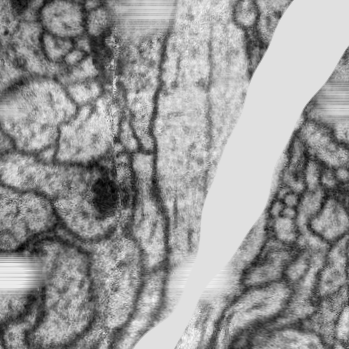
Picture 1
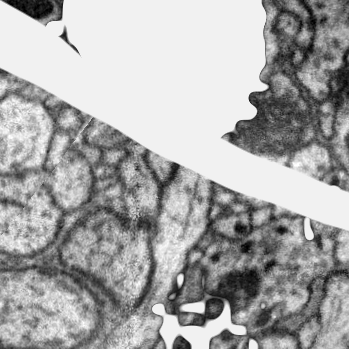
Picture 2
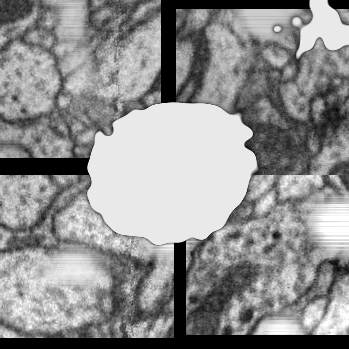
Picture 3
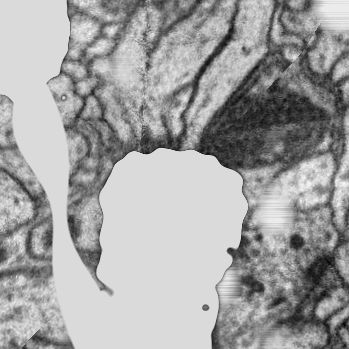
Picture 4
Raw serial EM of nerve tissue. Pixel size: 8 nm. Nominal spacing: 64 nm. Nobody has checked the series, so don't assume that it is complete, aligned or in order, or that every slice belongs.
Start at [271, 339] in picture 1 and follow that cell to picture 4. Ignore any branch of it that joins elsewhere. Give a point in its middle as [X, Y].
[291, 348]

